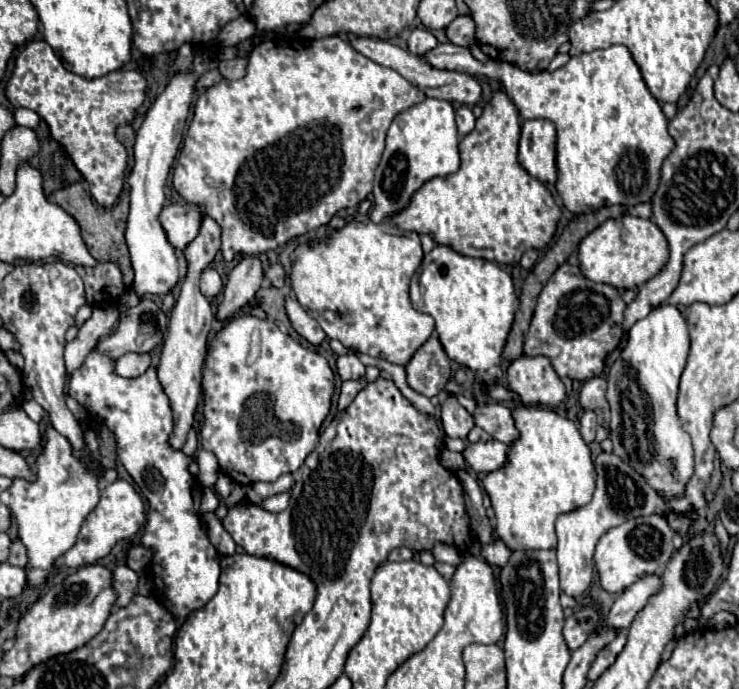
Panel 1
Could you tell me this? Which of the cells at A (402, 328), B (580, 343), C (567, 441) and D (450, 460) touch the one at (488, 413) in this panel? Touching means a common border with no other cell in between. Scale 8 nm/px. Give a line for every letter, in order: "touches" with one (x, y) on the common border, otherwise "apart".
A: apart
B: apart
C: touches (516, 427)
D: apart

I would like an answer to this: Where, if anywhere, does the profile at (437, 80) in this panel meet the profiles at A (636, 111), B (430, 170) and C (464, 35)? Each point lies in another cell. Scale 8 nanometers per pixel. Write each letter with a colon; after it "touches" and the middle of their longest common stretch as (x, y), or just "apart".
A: touches (446, 69)
B: touches (439, 98)
C: apart

